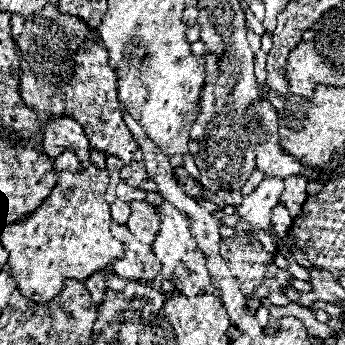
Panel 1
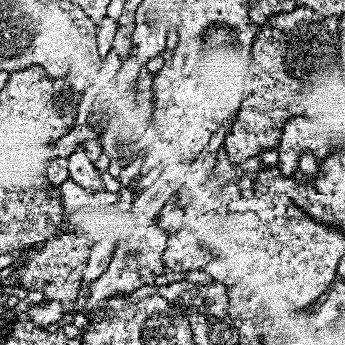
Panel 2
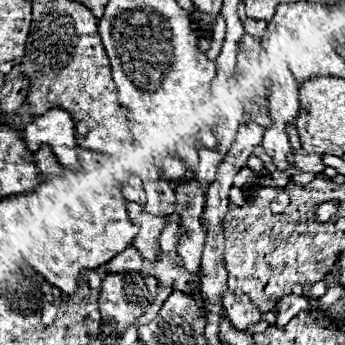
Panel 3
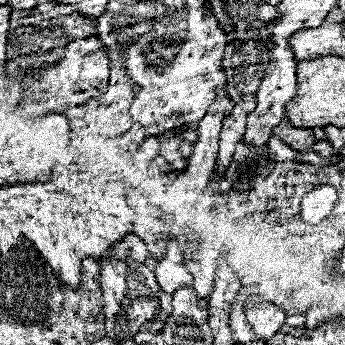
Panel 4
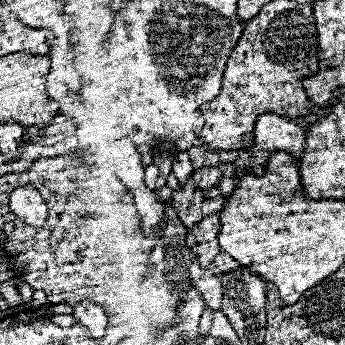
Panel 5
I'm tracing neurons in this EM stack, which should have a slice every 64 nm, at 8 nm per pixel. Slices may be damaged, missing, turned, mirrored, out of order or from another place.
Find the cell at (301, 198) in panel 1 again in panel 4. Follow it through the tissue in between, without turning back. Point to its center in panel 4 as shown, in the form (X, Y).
(302, 140)

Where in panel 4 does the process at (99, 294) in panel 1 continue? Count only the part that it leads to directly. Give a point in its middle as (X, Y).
(135, 248)

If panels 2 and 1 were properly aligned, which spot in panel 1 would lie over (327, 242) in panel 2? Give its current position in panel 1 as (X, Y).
(19, 226)

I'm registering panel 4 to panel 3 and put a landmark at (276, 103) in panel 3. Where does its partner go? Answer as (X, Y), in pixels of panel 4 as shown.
(267, 85)

